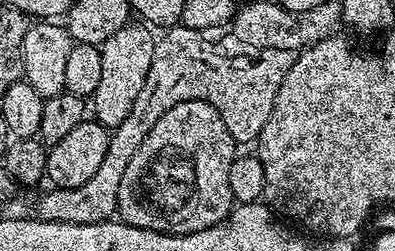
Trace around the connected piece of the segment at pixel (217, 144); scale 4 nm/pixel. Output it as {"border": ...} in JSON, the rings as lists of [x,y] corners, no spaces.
{"border":[[[199,100],[175,104],[175,108],[151,128],[147,140],[139,144],[139,152],[131,156],[131,164],[127,164],[123,180],[119,180],[117,214],[120,221],[160,234],[194,234],[203,232],[203,228],[219,226],[235,205],[229,173],[233,170],[236,150],[239,150],[238,143],[233,141],[231,132],[227,132],[223,116],[219,116],[211,104]]]}

